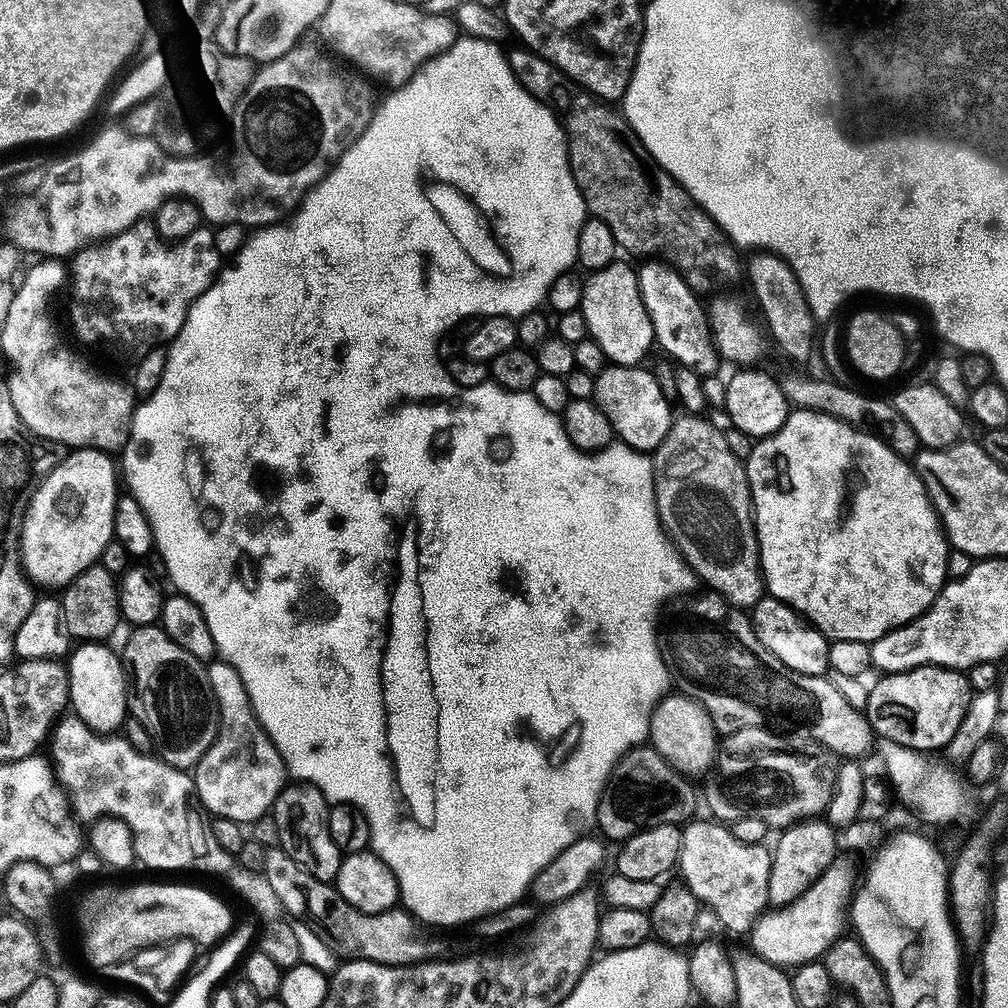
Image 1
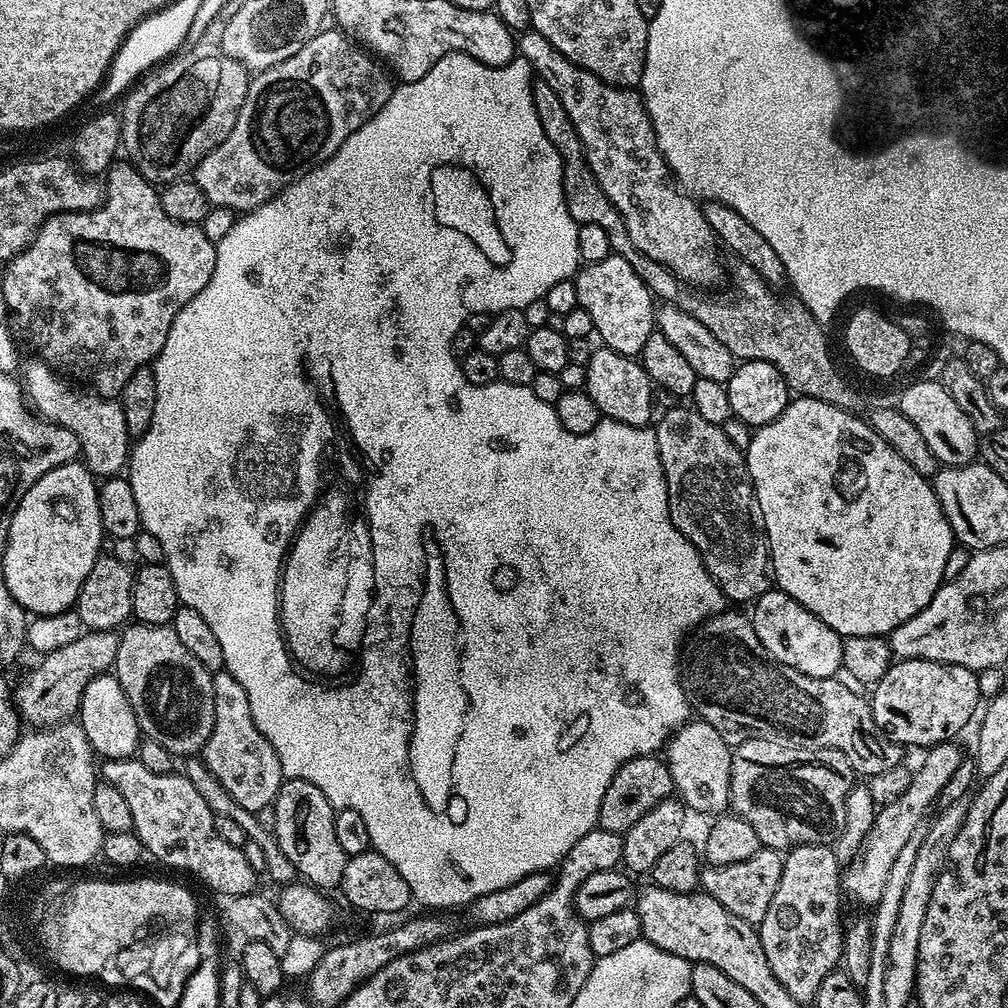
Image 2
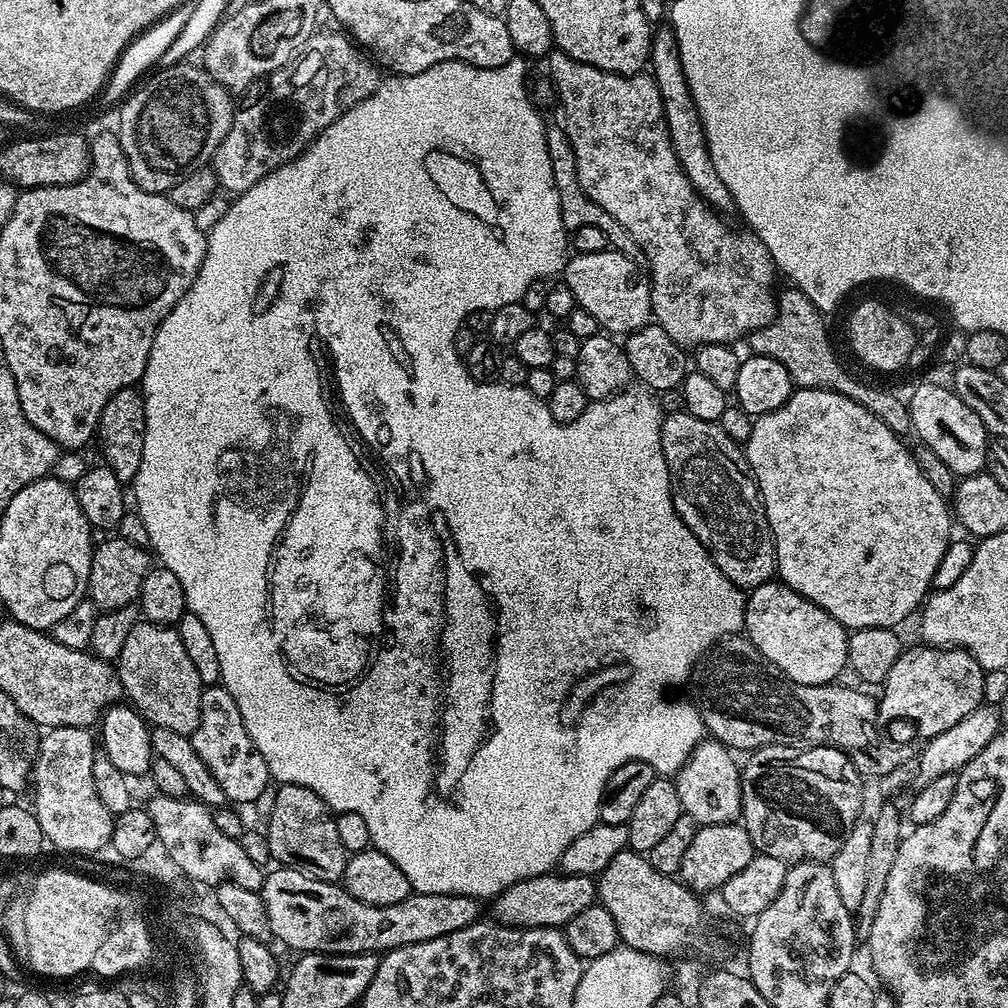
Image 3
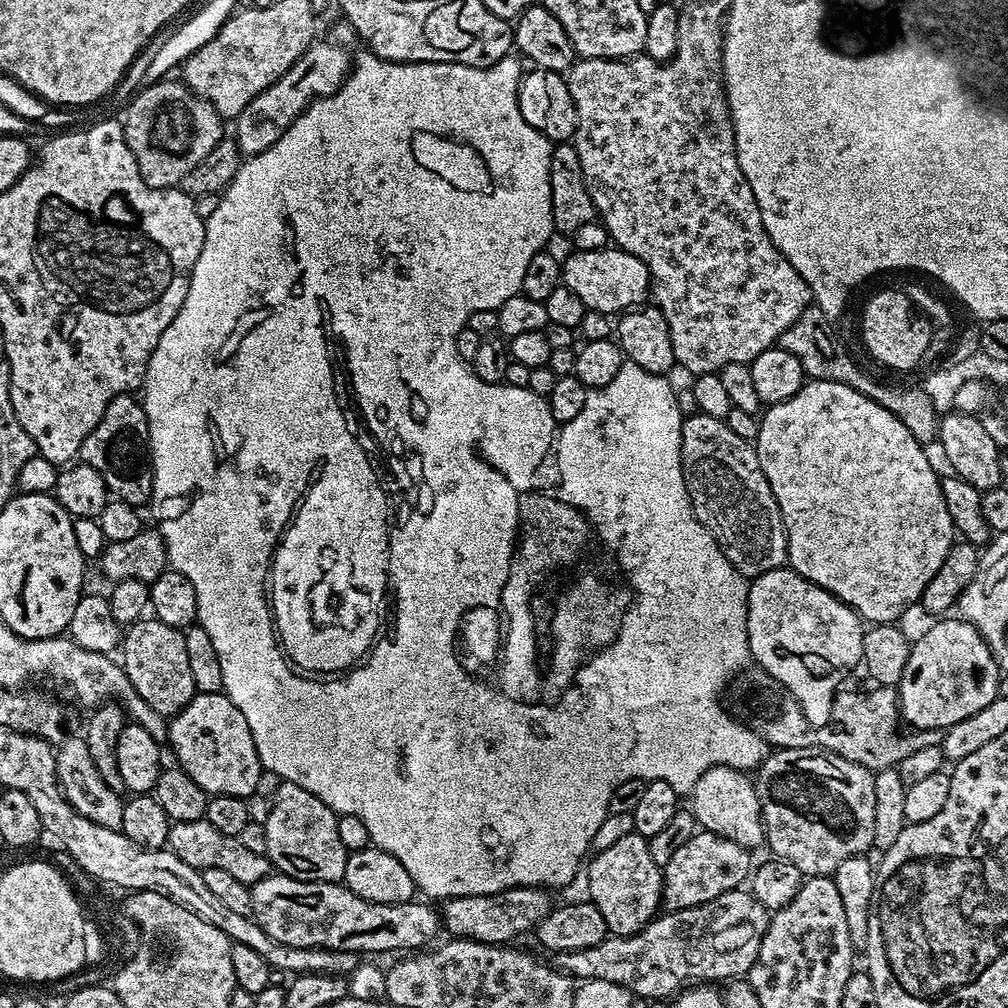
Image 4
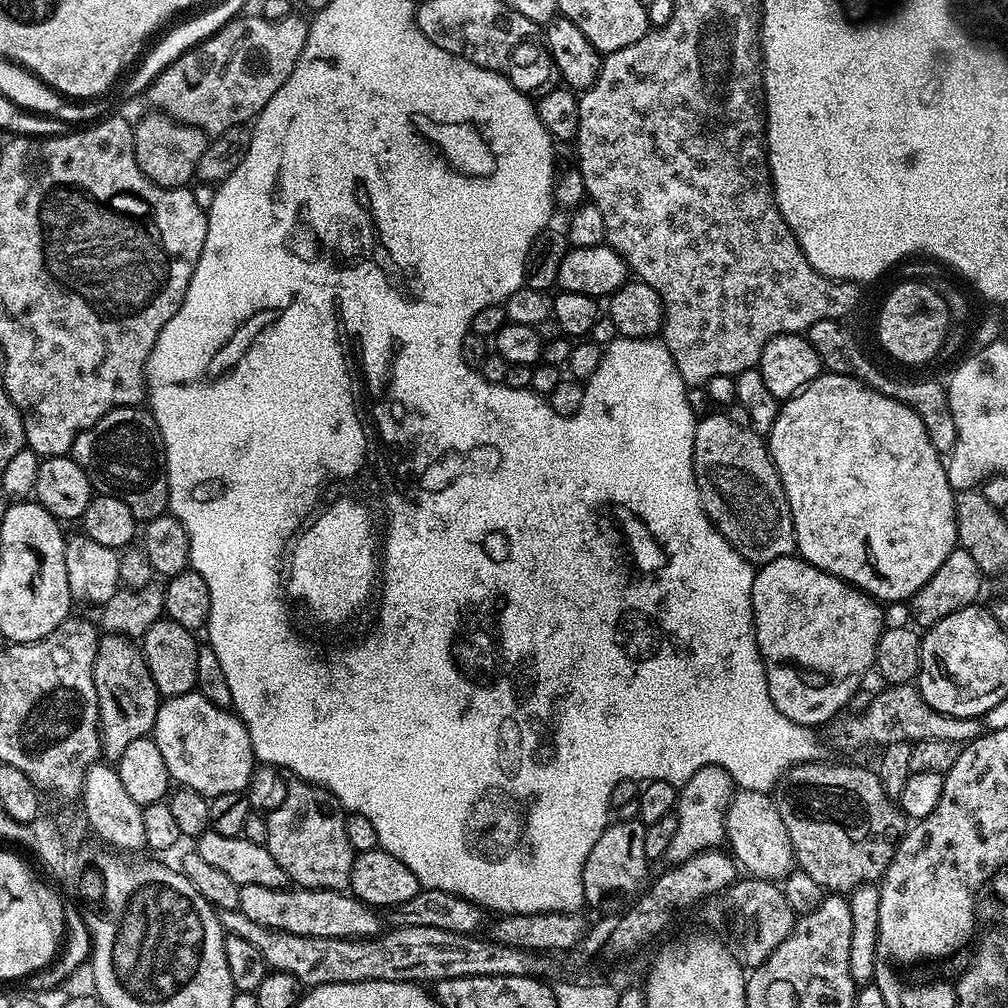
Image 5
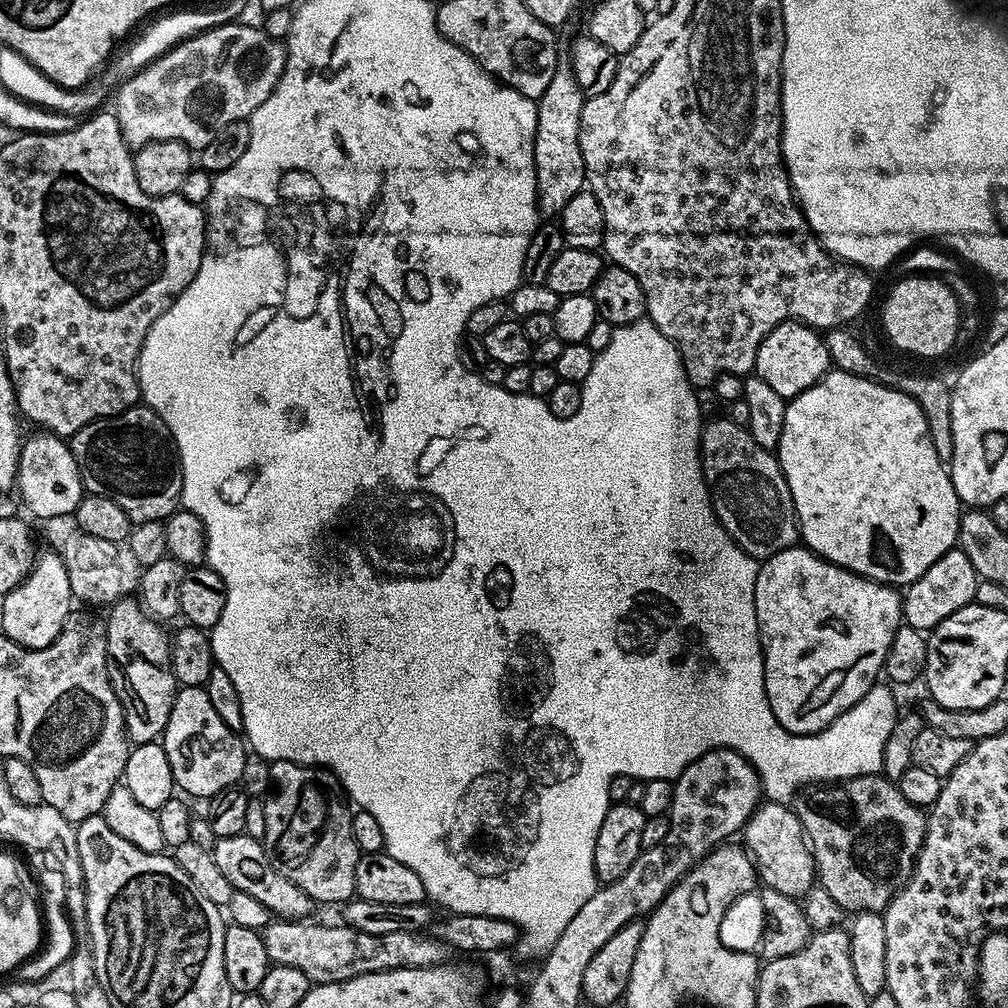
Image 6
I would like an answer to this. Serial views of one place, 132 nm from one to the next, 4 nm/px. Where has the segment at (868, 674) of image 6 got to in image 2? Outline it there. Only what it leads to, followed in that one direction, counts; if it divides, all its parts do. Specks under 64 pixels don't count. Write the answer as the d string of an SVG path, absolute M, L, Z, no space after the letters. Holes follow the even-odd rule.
M779 590L761 594L751 605L750 619L765 652L804 676L832 678L841 671L842 638L794 598Z

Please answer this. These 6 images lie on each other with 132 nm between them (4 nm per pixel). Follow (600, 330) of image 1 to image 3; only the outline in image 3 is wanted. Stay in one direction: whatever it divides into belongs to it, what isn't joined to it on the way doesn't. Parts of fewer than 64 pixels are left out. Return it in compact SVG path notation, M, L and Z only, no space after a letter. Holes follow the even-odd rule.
M609 250L599 252L598 254L582 254L581 252L569 255L567 257L564 270L562 273L562 282L566 286L570 286L570 290L574 294L577 305L586 310L586 314L590 314L600 323L601 329L608 334L627 334L637 332L639 328L643 328L649 323L652 316L652 289L650 280L642 271L641 265L633 260L631 255L620 253L620 250Z

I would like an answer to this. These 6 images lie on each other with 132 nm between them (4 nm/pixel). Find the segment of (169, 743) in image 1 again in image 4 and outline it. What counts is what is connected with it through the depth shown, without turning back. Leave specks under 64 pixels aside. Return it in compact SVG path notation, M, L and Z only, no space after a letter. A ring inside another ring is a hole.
M141 618L127 625L122 636L122 667L134 690L158 714L171 718L190 703L197 690L190 670L190 654L186 654L184 632L155 618Z

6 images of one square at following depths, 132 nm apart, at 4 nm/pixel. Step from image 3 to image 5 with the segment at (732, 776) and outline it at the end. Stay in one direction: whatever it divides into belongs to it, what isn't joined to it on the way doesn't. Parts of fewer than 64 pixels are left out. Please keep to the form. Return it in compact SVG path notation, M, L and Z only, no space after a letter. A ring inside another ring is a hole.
M740 790L733 795L728 804L728 813L724 818L724 834L730 847L731 855L737 865L744 868L749 877L757 880L783 881L794 867L790 834L778 814L773 797L766 792Z

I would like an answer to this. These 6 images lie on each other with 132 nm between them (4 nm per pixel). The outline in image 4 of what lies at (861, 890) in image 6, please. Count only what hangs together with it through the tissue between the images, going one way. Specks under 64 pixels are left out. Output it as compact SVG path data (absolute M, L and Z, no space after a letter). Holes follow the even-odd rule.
M788 747L781 748L784 756L777 756L774 750L769 751L768 756L760 767L755 769L754 783L756 793L760 799L760 809L762 810L762 818L764 819L764 838L767 847L772 847L771 855L778 860L785 860L794 866L798 866L798 870L804 873L805 877L810 876L831 876L835 872L838 865L846 862L846 858L851 856L862 856L867 853L874 845L874 773L872 769L850 762L846 758L837 756L831 751L813 752L806 750L803 755L804 760L800 760L800 756L796 756L796 760L788 760Z

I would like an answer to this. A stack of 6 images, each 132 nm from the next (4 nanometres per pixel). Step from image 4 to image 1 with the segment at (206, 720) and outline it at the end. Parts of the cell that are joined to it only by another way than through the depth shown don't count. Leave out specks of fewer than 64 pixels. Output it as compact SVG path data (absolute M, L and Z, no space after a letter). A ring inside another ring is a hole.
M219 658L213 659L207 669L220 715L220 729L210 750L194 766L196 793L205 813L249 826L273 811L280 791L286 786L284 763L254 714L250 694L246 694L238 670Z

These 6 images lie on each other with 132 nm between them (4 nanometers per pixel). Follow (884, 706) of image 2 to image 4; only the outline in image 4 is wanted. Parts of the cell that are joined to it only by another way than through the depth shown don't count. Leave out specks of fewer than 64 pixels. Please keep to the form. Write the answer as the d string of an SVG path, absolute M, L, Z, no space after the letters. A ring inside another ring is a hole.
M940 618L921 634L915 637L910 658L906 662L906 670L898 685L900 697L900 714L905 725L913 729L938 728L947 730L962 722L962 718L970 718L970 714L978 714L982 706L990 706L999 690L1002 677L1000 667L996 665L994 654L977 628L963 618Z

